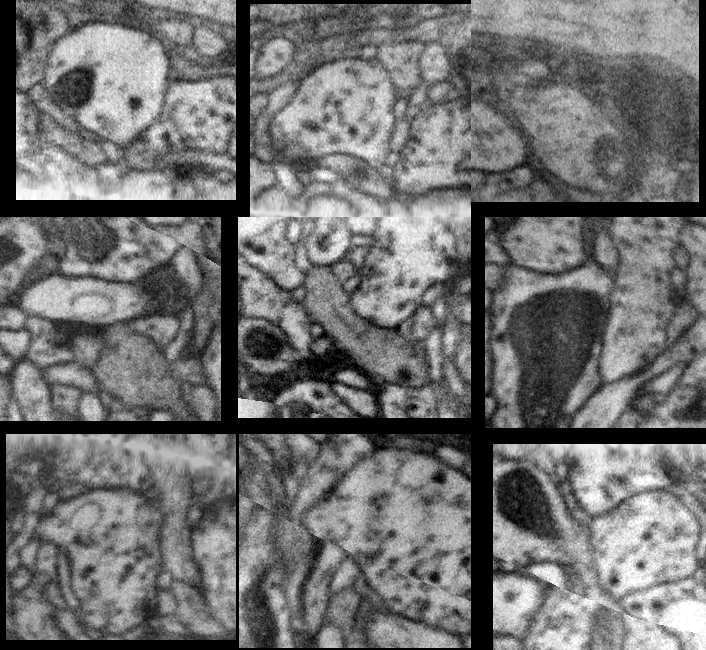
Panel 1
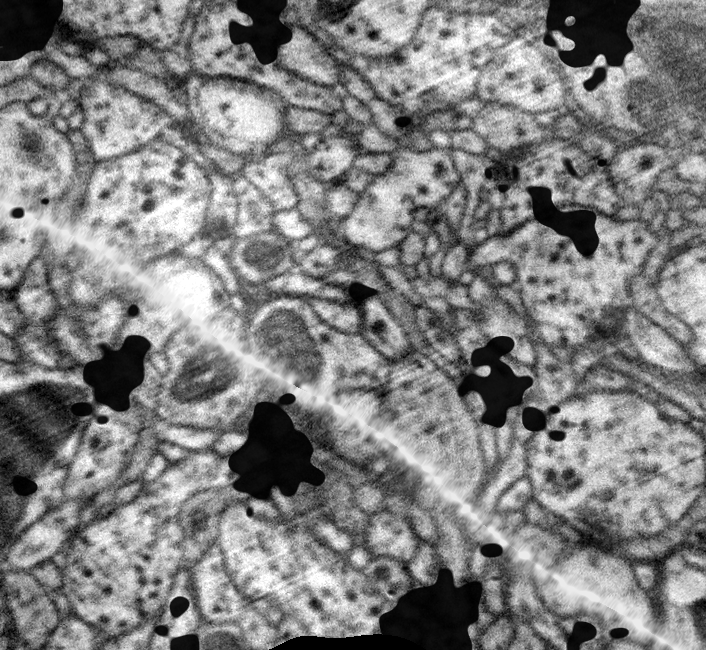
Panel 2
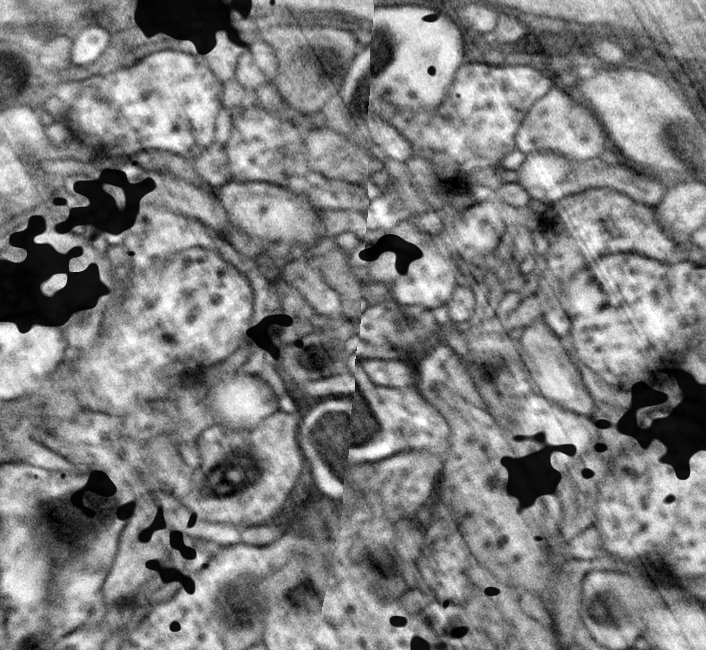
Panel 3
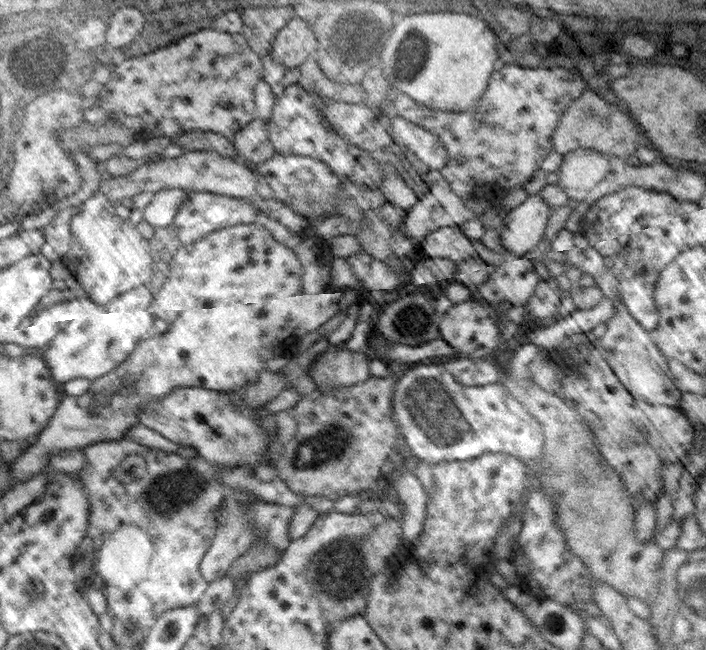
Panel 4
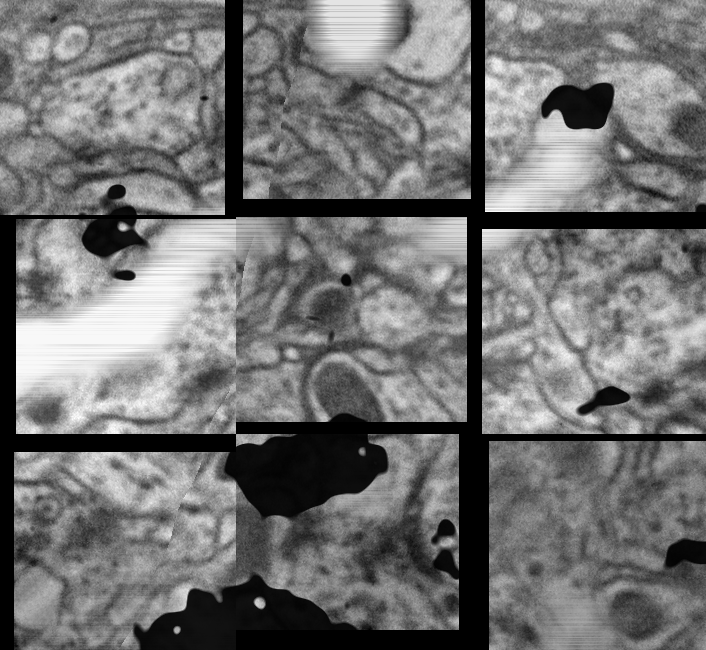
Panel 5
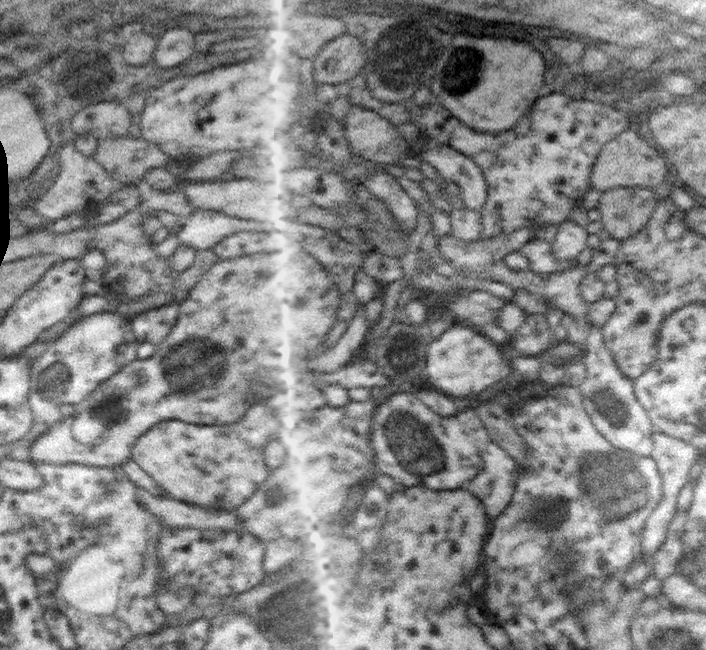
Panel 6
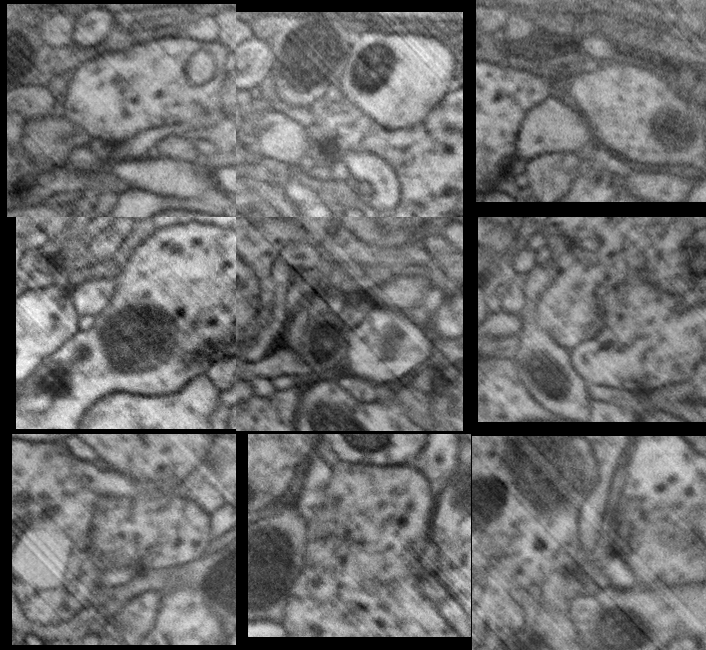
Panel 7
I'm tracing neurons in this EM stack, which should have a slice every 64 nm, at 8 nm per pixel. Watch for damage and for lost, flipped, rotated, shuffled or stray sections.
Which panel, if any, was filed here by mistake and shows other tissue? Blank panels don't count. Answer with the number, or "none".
none

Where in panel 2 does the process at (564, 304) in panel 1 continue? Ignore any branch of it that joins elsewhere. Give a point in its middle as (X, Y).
(24, 425)

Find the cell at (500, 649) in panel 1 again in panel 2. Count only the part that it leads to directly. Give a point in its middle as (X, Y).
(6, 317)

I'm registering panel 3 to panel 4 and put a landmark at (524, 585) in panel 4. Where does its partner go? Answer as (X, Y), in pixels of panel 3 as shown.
(428, 588)

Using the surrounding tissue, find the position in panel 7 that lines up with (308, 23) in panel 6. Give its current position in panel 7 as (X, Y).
(233, 19)

